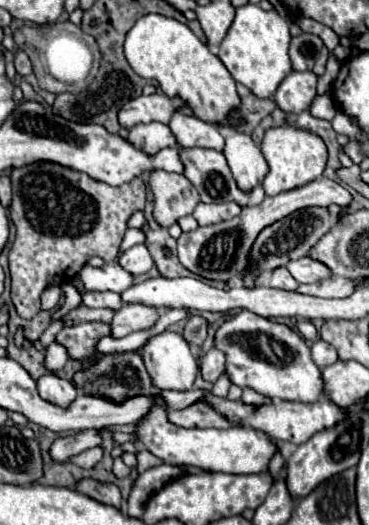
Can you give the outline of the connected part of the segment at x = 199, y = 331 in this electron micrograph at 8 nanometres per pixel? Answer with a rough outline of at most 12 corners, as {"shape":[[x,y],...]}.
{"shape":[[192,315],[184,329],[186,341],[202,345],[208,335],[208,321]]}

